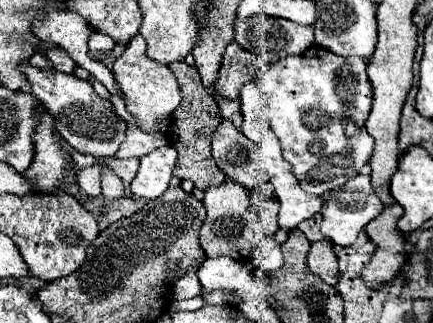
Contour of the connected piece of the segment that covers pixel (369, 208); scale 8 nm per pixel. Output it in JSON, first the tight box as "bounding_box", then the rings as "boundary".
{"bounding_box":[321,175,383,245],"boundary":[[[357,175],[349,179],[349,183],[345,183],[341,189],[333,191],[329,199],[325,199],[325,209],[321,211],[321,233],[329,237],[335,245],[353,245],[357,241],[357,235],[365,229],[365,225],[381,213],[381,207],[383,203],[381,199],[377,199],[369,175]]]}

